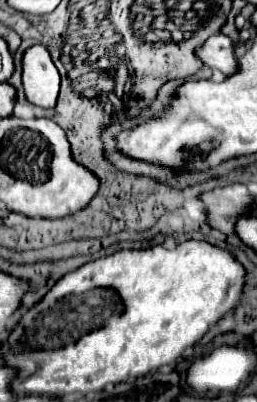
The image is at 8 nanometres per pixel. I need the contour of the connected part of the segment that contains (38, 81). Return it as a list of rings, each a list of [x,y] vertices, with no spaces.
[[[37,43],[25,49],[21,65],[23,65],[21,81],[23,81],[27,101],[45,109],[55,107],[61,77],[51,61],[45,43]]]

